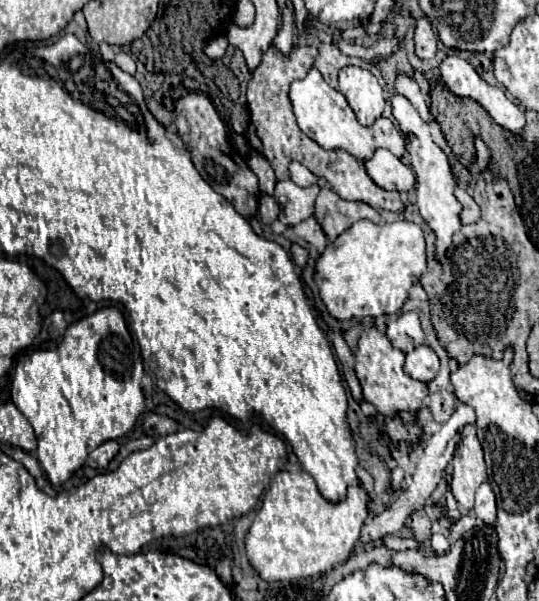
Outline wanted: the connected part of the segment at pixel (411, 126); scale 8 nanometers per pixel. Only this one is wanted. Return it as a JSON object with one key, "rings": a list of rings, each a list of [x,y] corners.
{"rings":[[[391,94],[389,96],[391,106],[393,106],[393,116],[399,124],[399,128],[403,130],[403,134],[409,140],[409,154],[411,154],[411,166],[415,170],[417,176],[417,206],[421,216],[425,218],[425,222],[431,226],[431,230],[437,234],[435,240],[435,258],[437,262],[443,262],[449,246],[451,246],[451,238],[455,234],[455,230],[461,228],[459,222],[459,212],[461,212],[461,204],[457,202],[457,198],[453,196],[453,186],[455,186],[455,178],[451,174],[447,156],[443,154],[443,150],[431,140],[431,132],[425,120],[421,120],[417,108],[401,94]]]}

